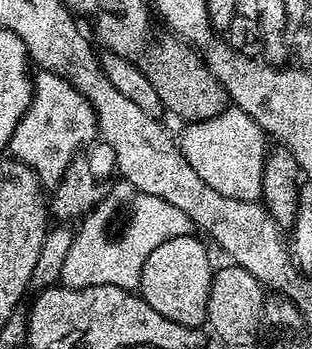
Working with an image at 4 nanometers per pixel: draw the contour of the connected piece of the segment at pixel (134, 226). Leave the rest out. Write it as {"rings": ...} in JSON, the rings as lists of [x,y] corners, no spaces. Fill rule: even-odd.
{"rings":[[[111,189],[100,204],[82,218],[83,226],[74,230],[69,255],[65,255],[65,263],[61,266],[59,280],[62,288],[112,285],[132,291],[138,290],[141,267],[145,267],[145,259],[149,259],[149,254],[169,239],[188,236],[189,222],[181,211],[177,211],[177,207],[173,207],[173,203],[165,203],[165,199],[157,199],[157,195],[135,193],[131,205],[139,210],[128,219],[127,226],[120,231],[119,237],[114,237],[111,234],[111,220],[114,219],[119,204],[127,197],[128,190],[123,189]],[[159,217],[167,217],[167,225],[171,229],[159,230],[163,225]]]}

